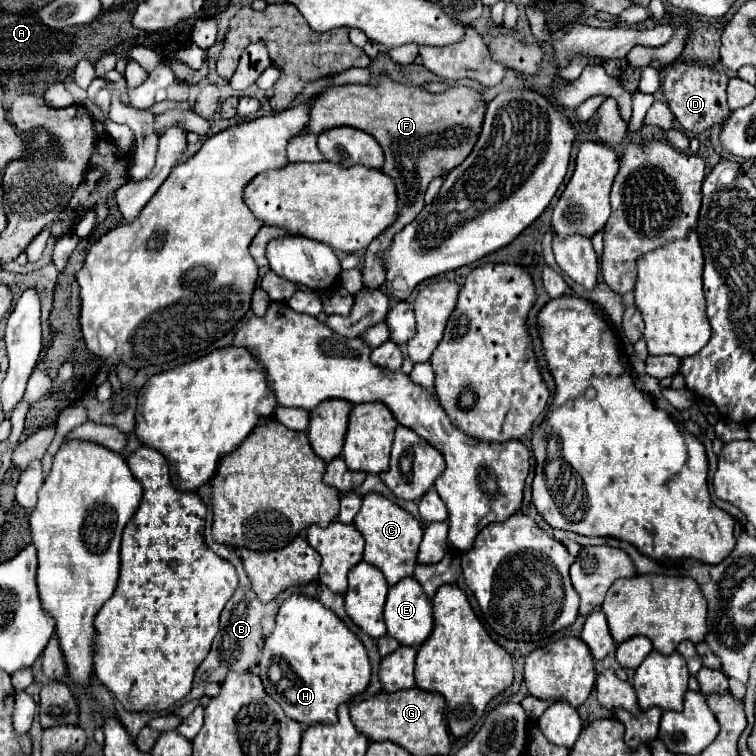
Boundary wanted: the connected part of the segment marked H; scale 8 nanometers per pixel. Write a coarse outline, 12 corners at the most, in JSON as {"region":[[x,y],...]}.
{"region":[[292,594],[258,676],[288,718],[334,724],[366,690],[360,638]]}

